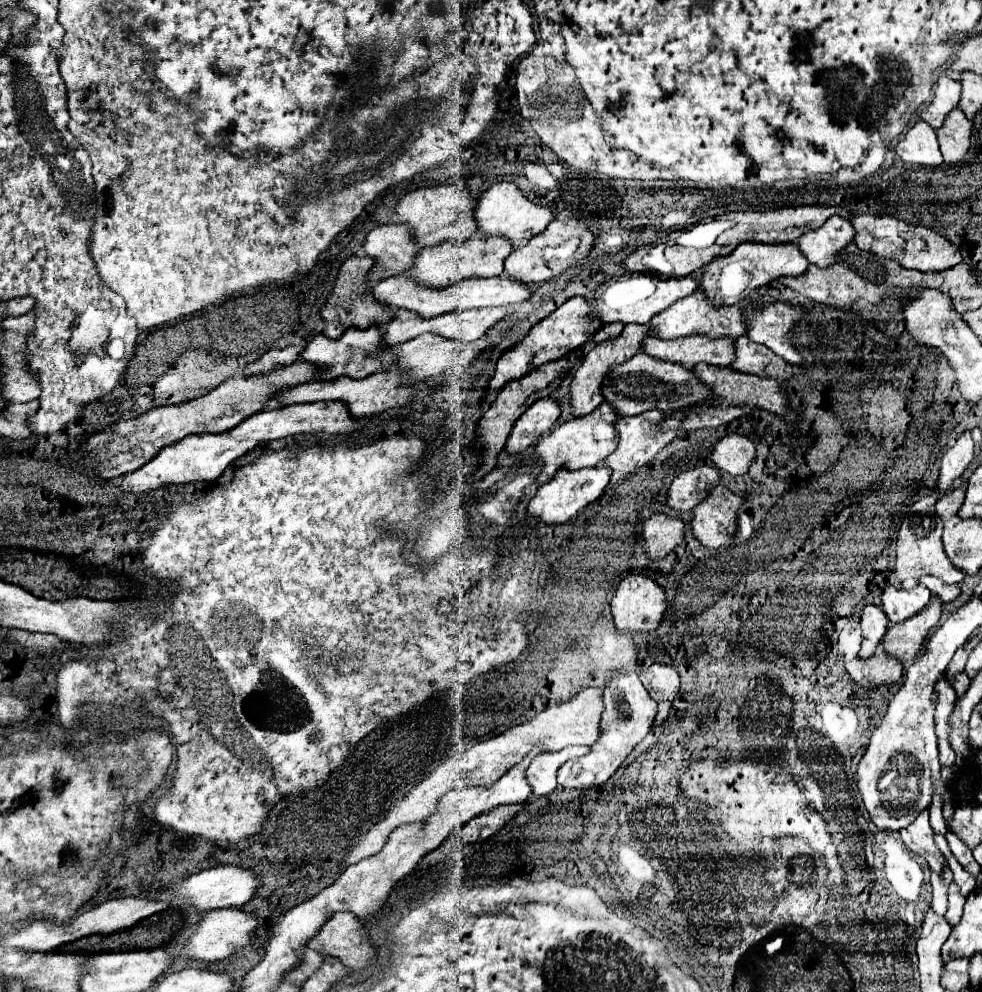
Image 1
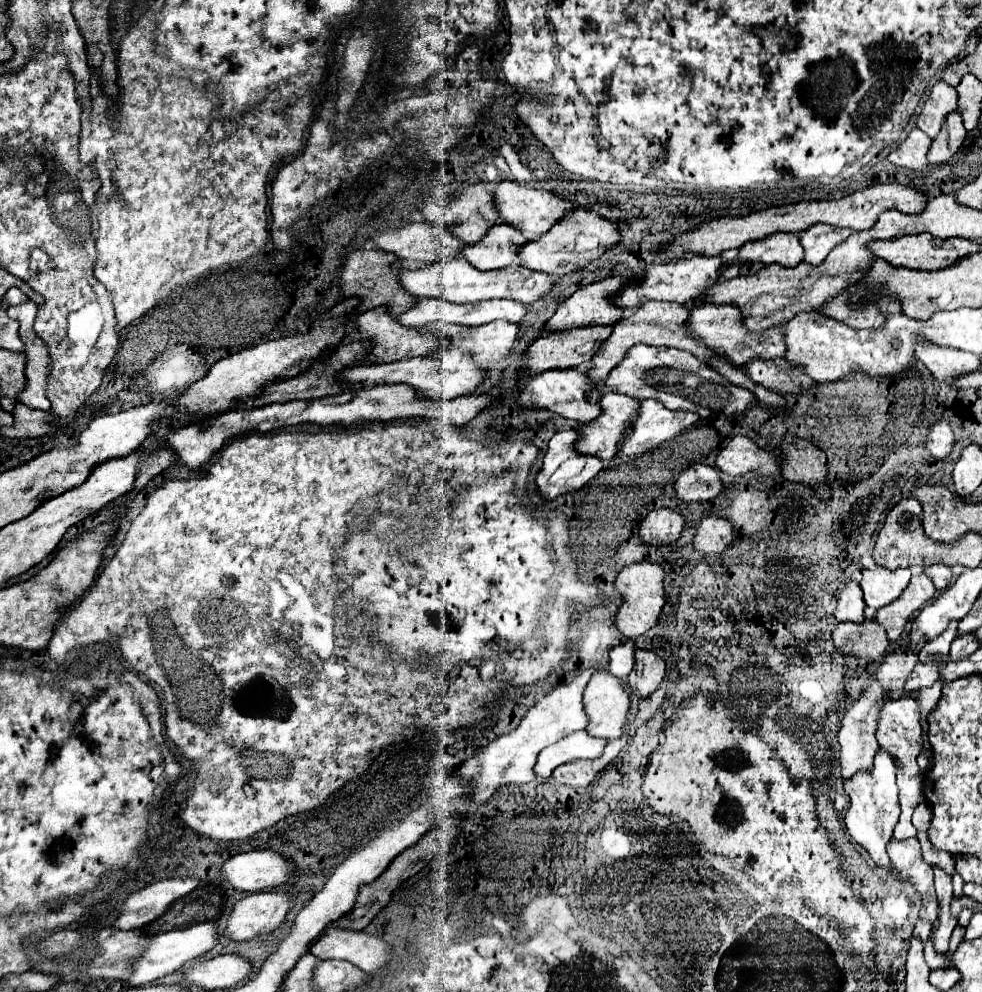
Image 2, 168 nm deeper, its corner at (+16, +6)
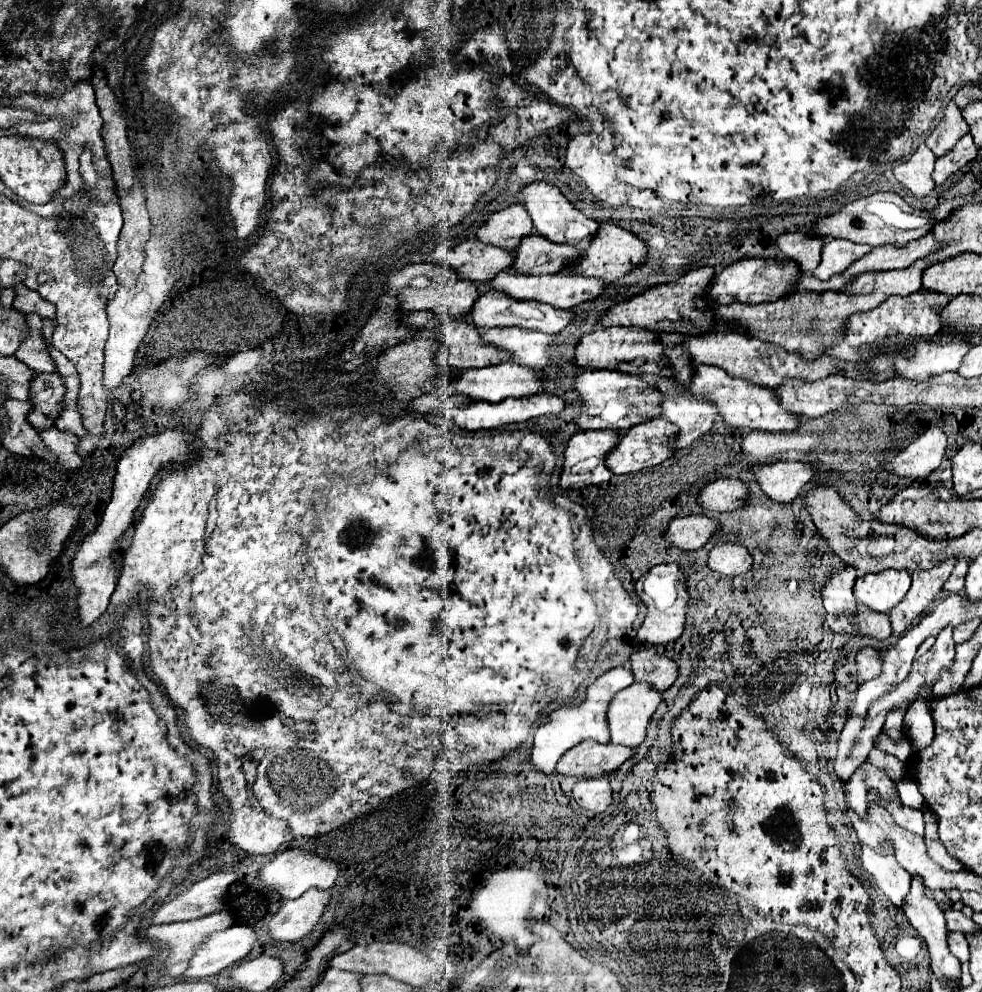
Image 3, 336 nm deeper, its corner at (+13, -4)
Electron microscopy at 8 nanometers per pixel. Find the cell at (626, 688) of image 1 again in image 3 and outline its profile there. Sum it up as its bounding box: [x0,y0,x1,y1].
[573,777,613,815]

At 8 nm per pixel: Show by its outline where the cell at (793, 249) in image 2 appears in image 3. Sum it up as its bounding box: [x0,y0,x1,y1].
[777,231,825,273]

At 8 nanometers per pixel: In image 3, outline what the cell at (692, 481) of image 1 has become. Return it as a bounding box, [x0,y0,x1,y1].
[699,477,749,511]

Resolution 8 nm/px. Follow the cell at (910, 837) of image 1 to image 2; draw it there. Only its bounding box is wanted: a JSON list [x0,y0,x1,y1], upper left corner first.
[888,837,938,923]

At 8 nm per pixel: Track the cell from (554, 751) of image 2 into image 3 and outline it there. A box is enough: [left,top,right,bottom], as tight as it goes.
[557,739,635,777]

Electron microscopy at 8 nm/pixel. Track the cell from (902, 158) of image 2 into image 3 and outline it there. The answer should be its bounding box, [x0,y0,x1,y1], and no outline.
[893,145,937,197]

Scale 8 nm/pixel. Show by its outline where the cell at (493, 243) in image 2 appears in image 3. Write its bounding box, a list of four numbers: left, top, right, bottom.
[513,235,579,275]

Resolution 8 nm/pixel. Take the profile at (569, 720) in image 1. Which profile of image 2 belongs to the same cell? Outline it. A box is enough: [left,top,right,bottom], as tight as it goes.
[584,671,630,739]

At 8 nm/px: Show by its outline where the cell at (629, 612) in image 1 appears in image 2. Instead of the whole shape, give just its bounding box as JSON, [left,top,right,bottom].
[614,563,664,639]

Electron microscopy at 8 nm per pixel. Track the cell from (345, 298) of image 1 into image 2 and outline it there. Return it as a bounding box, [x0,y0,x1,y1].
[340,249,416,317]

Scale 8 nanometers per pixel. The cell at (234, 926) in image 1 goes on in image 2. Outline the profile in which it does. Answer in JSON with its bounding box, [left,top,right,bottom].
[224,893,290,941]

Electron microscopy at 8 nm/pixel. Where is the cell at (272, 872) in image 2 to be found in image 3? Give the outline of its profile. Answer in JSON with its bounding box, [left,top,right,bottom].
[259,849,341,899]

